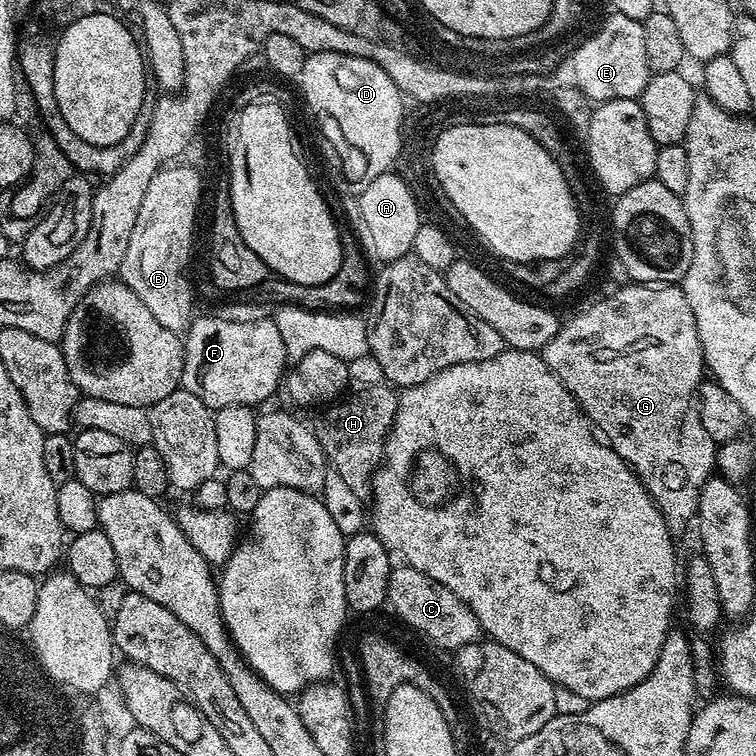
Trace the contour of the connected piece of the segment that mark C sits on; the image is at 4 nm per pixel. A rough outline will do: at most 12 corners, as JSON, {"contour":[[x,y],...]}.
{"contour":[[393,567],[387,603],[440,648],[481,639],[478,618],[454,590]]}

